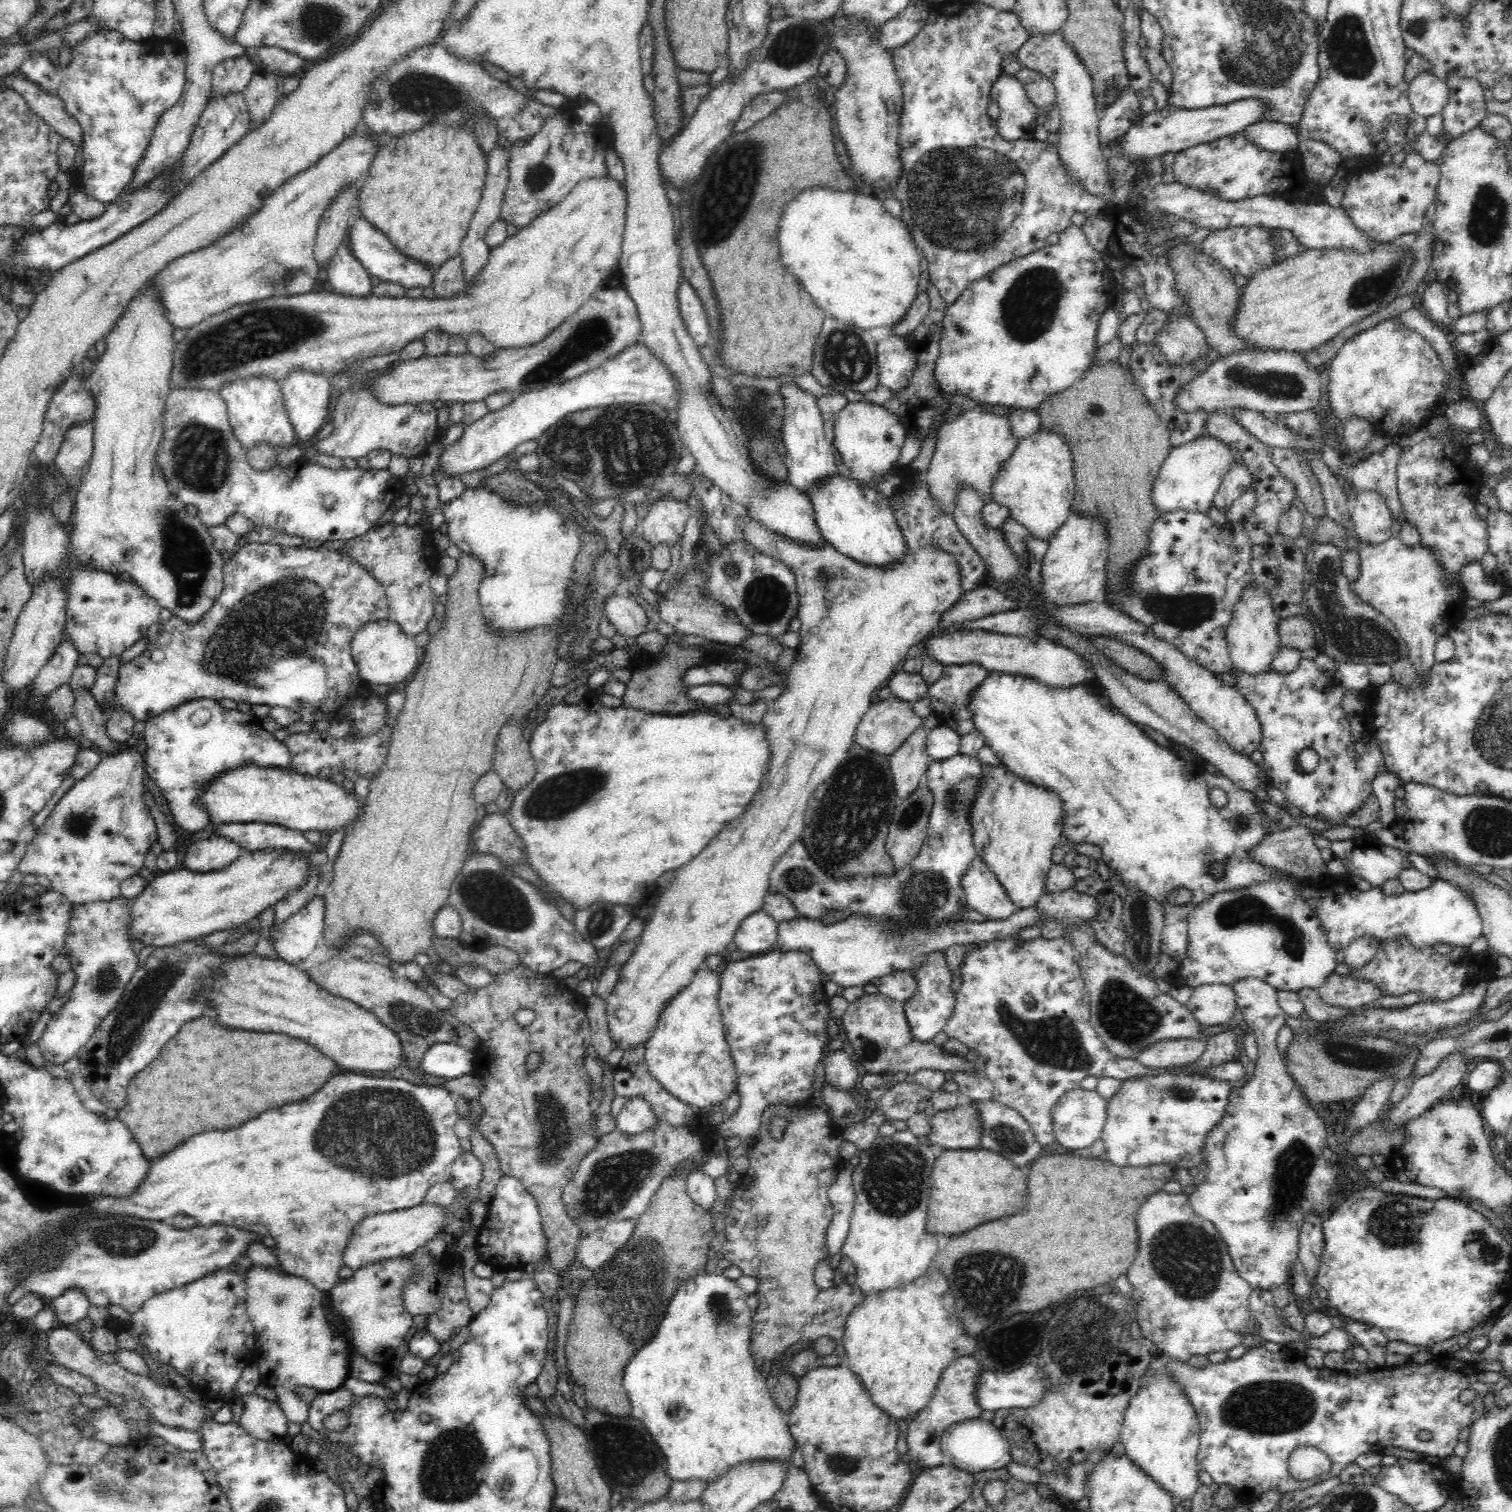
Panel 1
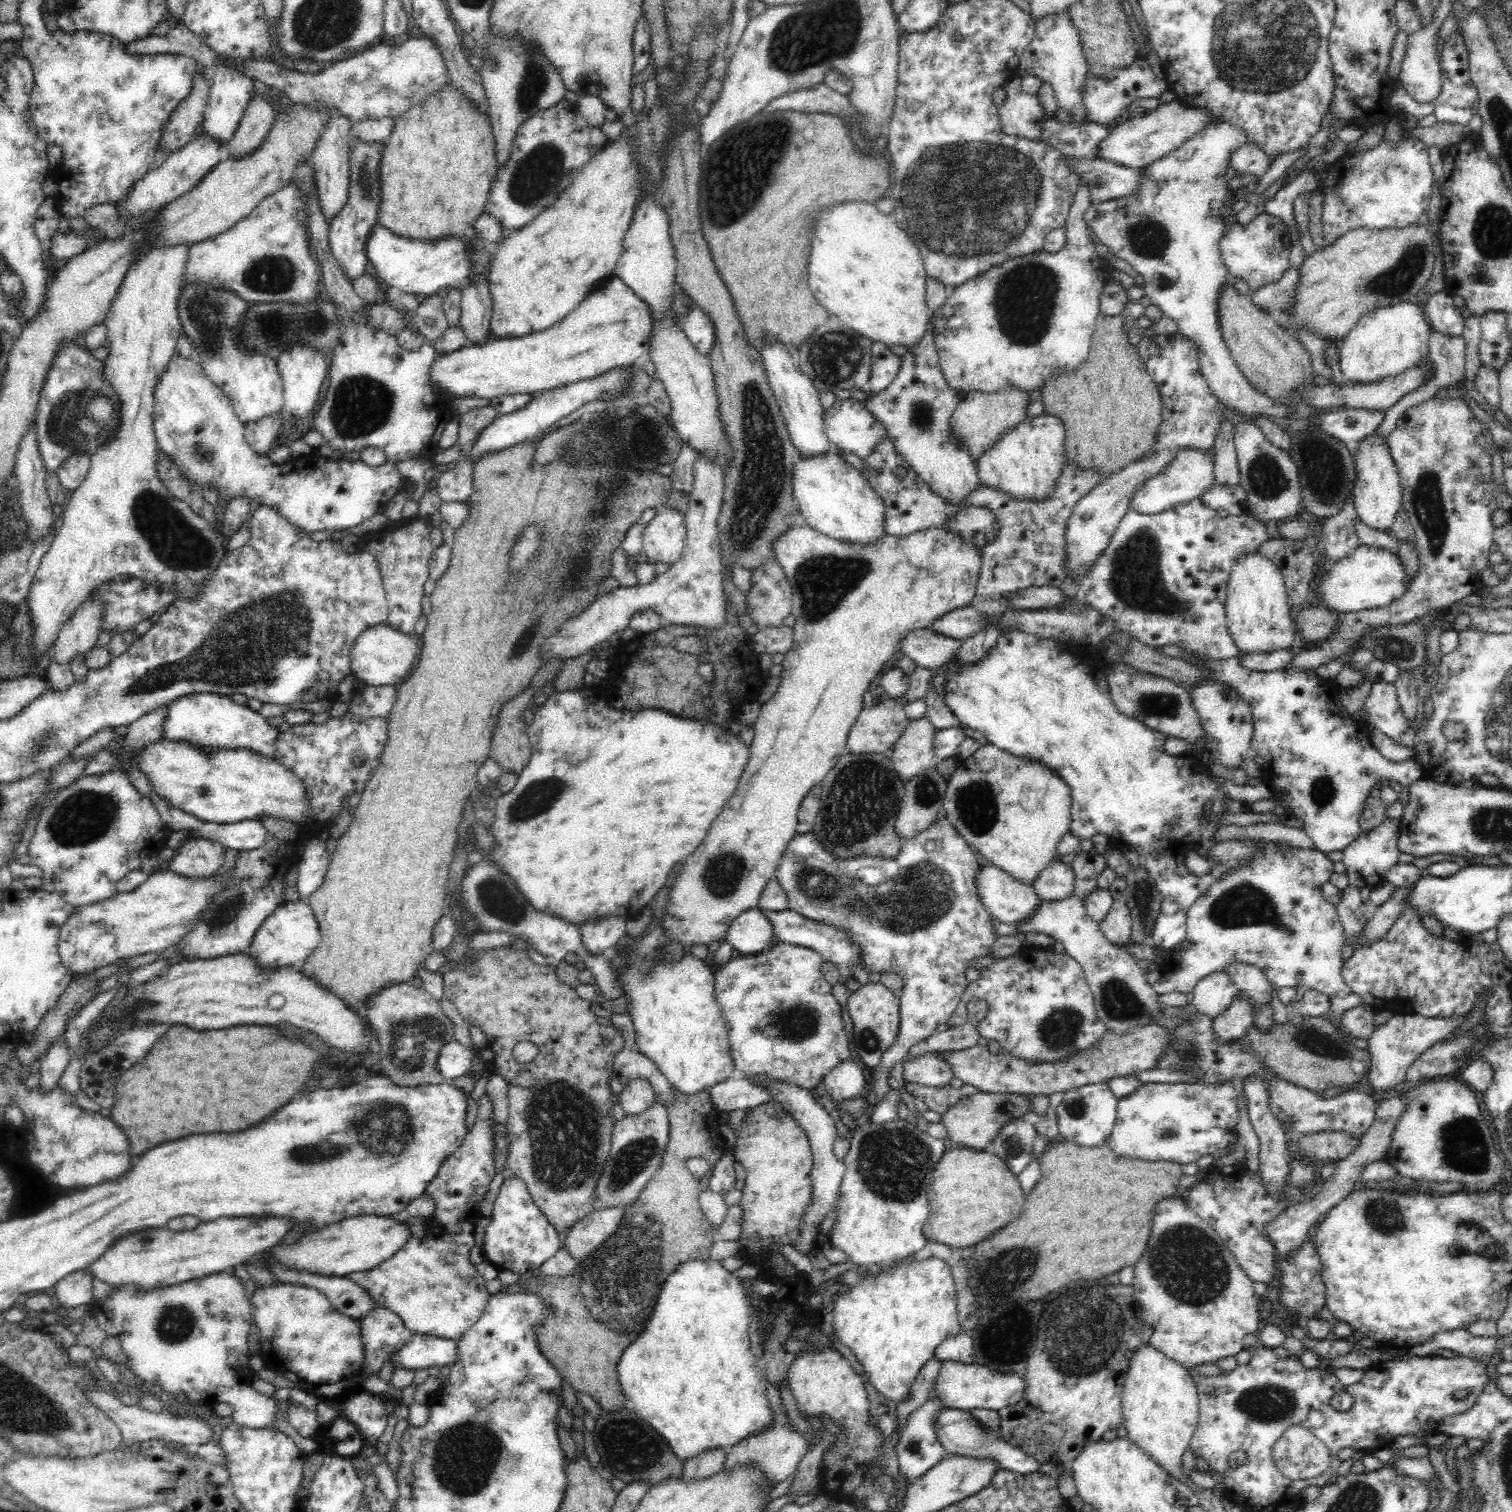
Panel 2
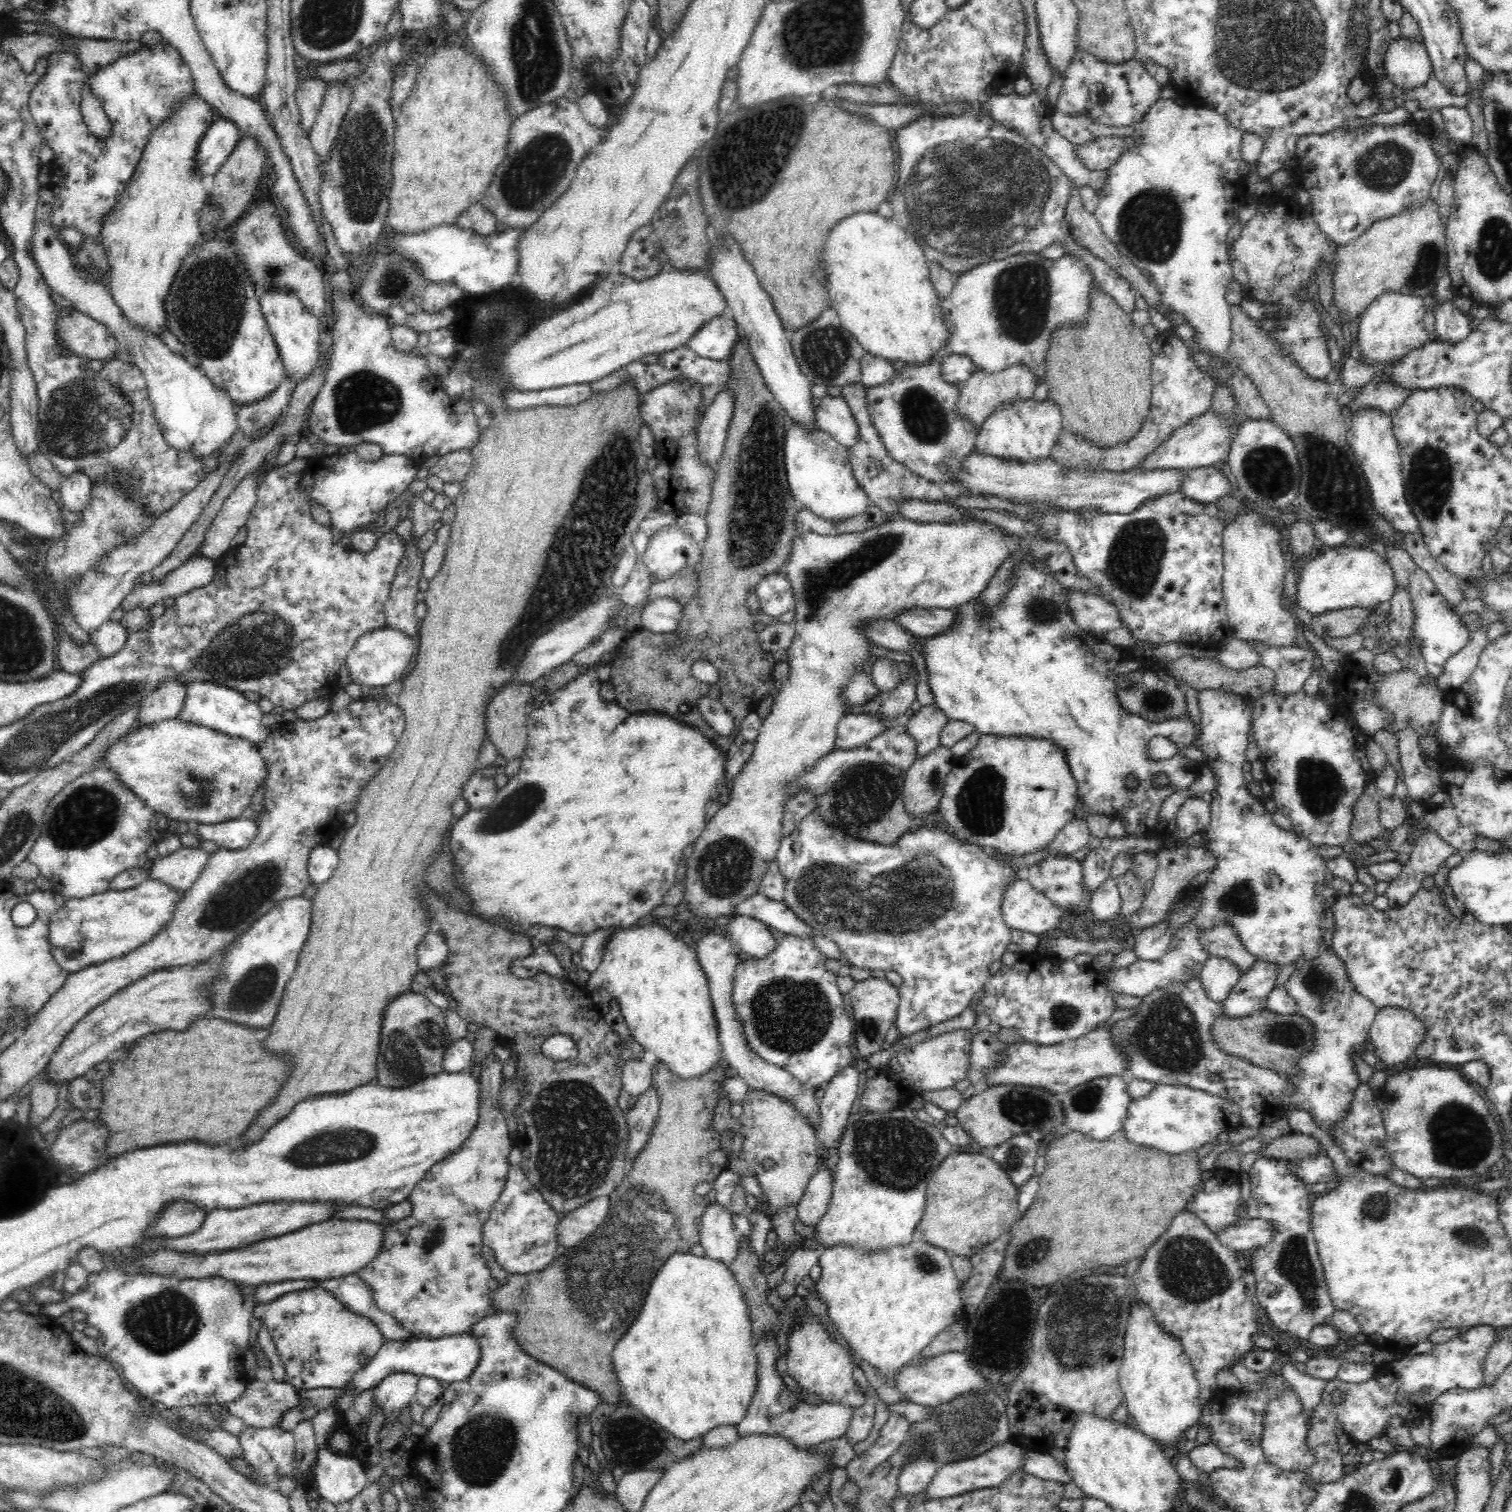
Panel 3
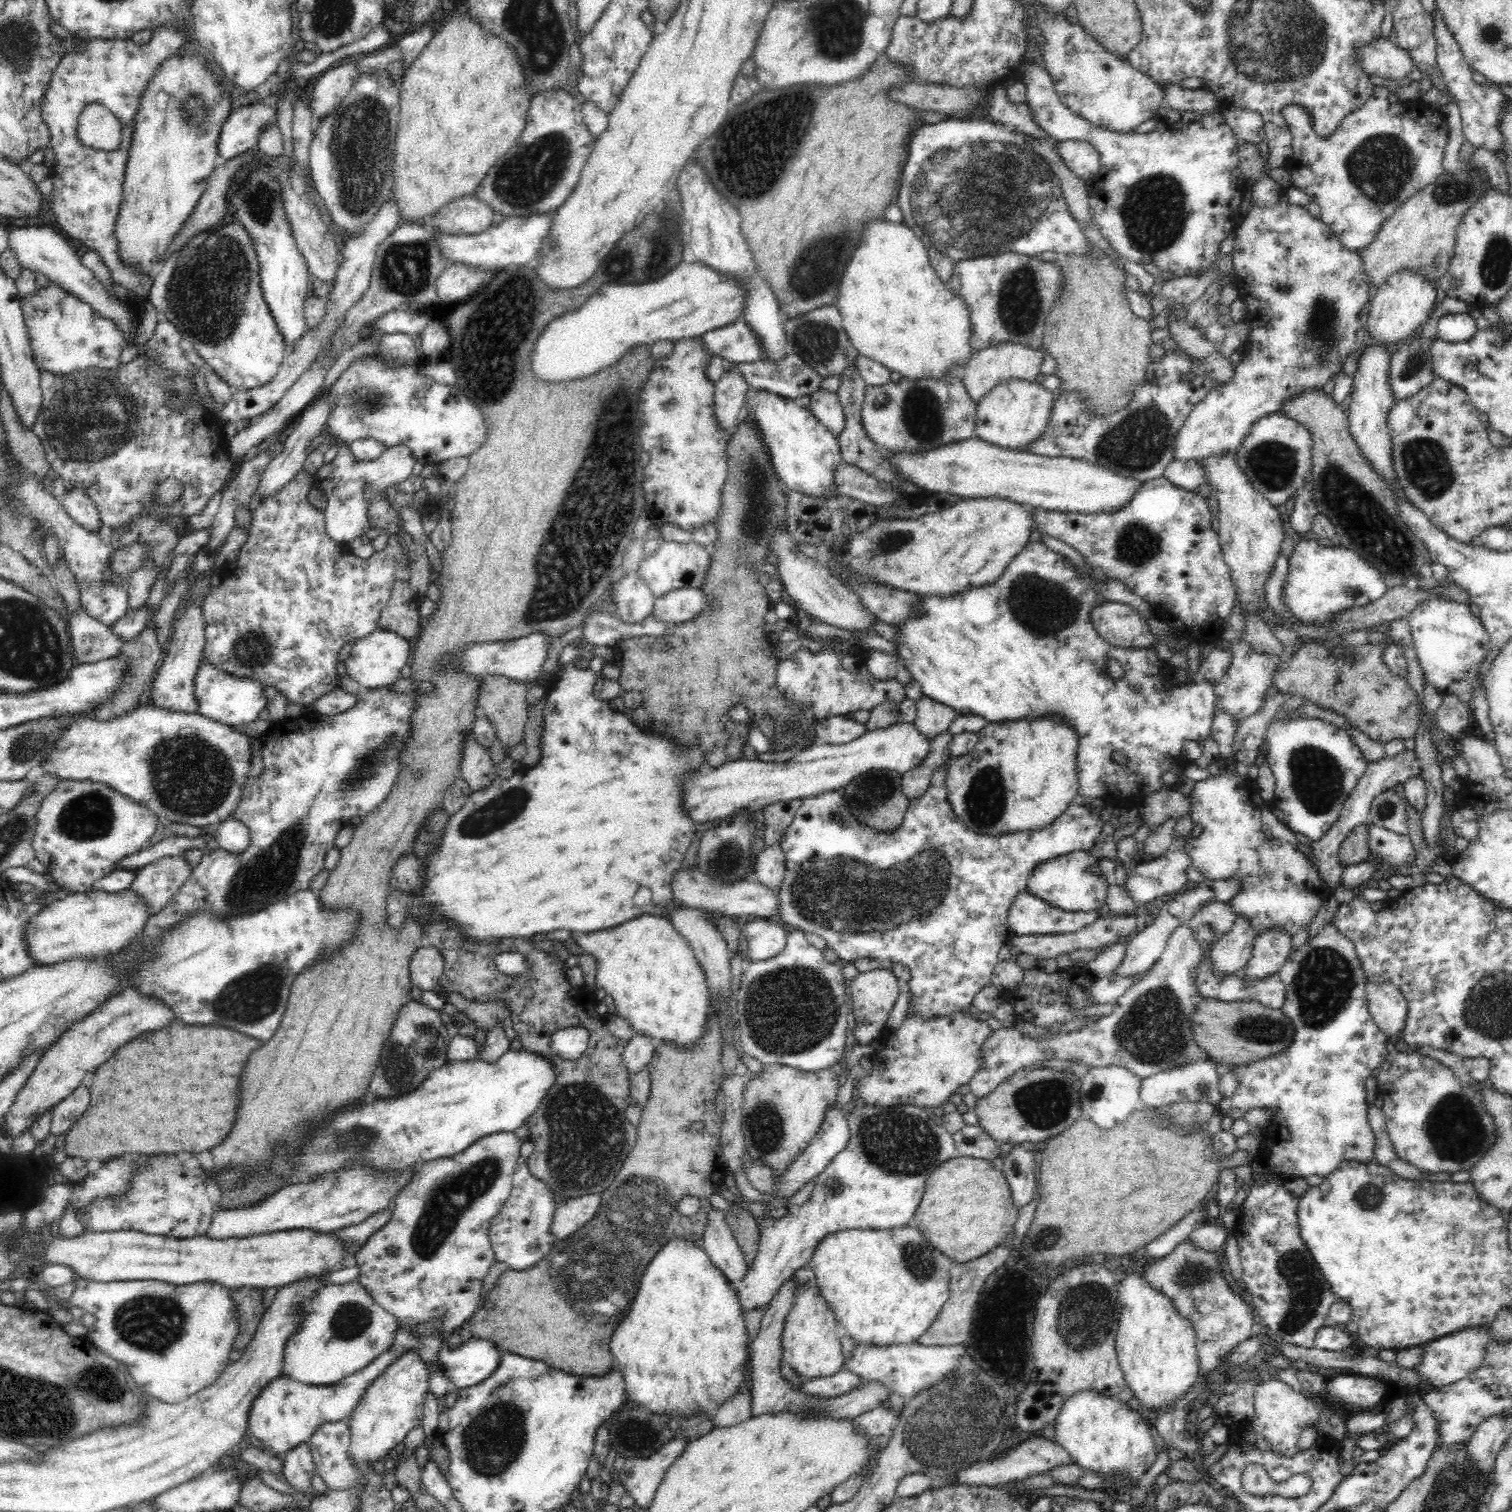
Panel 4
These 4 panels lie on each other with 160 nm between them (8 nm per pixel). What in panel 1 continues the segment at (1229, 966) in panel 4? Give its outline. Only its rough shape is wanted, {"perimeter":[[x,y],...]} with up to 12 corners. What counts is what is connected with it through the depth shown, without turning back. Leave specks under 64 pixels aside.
{"perimeter":[[1203,984],[1186,1006],[1206,1027],[1234,1021],[1231,985]]}

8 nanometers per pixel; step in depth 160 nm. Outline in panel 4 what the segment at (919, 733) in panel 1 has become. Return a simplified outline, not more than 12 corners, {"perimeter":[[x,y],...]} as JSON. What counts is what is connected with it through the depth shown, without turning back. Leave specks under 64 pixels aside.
{"perimeter":[[922,696],[913,725],[931,741],[959,715]]}

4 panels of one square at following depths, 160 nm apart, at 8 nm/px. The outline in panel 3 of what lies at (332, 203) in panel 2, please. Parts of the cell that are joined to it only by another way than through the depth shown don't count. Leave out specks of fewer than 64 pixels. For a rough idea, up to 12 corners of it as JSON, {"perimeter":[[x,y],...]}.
{"perimeter":[[329,82],[308,132],[319,166],[329,163],[351,100]]}

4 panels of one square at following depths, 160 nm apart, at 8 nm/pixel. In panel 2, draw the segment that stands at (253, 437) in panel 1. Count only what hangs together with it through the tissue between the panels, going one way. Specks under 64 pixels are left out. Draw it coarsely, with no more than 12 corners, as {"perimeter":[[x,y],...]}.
{"perimeter":[[190,286],[180,323],[244,426],[284,411],[277,363],[243,350],[248,306]]}

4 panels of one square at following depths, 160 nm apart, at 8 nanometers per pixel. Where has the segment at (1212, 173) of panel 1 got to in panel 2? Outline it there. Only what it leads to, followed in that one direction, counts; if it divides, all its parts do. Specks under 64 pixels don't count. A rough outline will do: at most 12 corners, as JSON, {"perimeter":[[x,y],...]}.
{"perimeter":[[1248,142],[1230,152],[1234,176],[1260,179],[1273,158]]}

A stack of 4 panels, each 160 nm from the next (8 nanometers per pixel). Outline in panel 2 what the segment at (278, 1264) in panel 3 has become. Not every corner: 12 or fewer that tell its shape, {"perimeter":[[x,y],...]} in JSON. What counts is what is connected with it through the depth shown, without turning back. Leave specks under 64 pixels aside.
{"perimeter":[[406,1215],[352,1217],[275,1245],[326,1277],[377,1268],[414,1240]]}

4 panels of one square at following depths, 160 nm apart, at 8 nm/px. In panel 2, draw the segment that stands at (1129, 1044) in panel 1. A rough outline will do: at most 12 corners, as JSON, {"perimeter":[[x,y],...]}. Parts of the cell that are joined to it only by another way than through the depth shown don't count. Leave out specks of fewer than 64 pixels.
{"perimeter":[[1078,851],[1073,896],[1042,901],[1016,932],[1048,934],[1078,961],[1094,1017],[1122,1038],[1164,1004],[1125,947],[1084,909],[1107,866]]}

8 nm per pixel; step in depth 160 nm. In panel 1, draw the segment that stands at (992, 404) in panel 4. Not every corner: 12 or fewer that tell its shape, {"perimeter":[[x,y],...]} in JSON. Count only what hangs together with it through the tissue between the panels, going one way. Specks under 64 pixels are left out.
{"perimeter":[[1040,430],[1018,441],[993,500],[1048,542],[1072,513],[1070,447]]}

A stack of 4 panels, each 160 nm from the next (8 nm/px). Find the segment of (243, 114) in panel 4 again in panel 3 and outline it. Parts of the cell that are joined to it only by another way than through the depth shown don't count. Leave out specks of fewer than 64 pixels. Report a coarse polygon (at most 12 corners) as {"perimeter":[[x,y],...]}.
{"perimeter":[[216,118],[198,140],[192,171],[214,176],[240,136]]}

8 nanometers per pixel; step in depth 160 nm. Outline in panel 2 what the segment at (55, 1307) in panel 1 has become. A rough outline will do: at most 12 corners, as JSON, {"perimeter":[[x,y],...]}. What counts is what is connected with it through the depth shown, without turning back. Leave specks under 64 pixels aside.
{"perimeter":[[81,1269],[54,1284],[60,1317],[93,1301],[92,1281]]}

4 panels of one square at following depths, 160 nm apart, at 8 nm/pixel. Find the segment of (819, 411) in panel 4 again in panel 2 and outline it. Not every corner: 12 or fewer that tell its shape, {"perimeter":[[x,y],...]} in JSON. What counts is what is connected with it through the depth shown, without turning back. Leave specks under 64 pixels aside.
{"perimeter":[[836,401],[824,414],[830,442],[864,460],[887,430],[866,402]]}

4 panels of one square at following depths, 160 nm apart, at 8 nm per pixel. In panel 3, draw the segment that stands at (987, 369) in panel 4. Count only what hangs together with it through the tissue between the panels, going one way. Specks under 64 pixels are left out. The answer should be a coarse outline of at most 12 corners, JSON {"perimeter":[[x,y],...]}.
{"perimeter":[[1017,365],[974,372],[956,409],[976,429],[1008,403],[1030,400],[1036,377]]}

